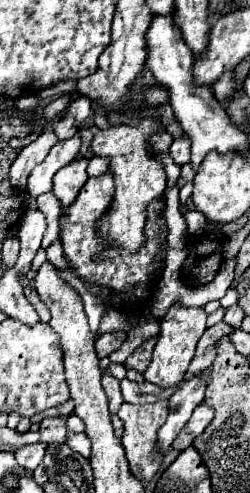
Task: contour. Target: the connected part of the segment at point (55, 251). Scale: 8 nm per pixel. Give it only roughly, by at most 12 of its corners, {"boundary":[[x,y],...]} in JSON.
{"boundary":[[57,239],[46,250],[47,259],[55,267],[77,276],[63,257],[63,246]]}

